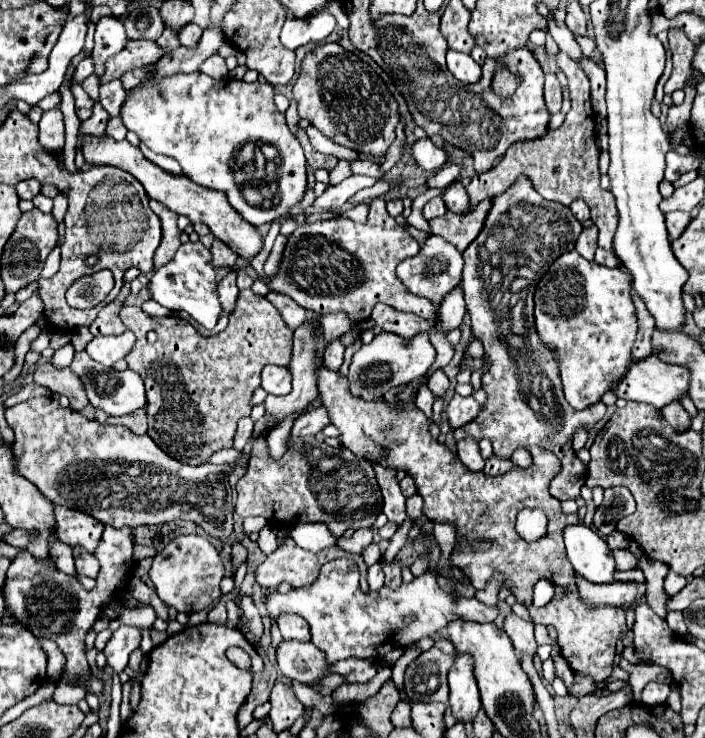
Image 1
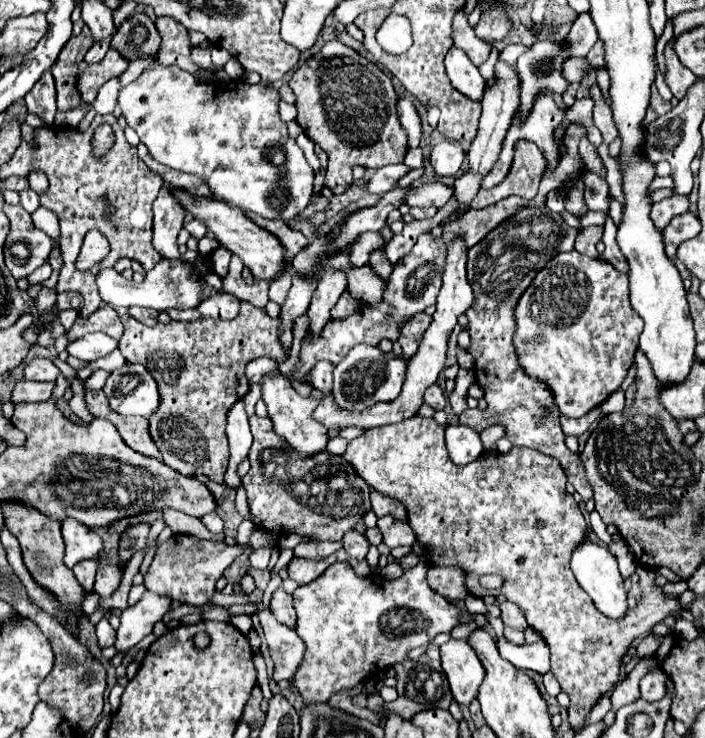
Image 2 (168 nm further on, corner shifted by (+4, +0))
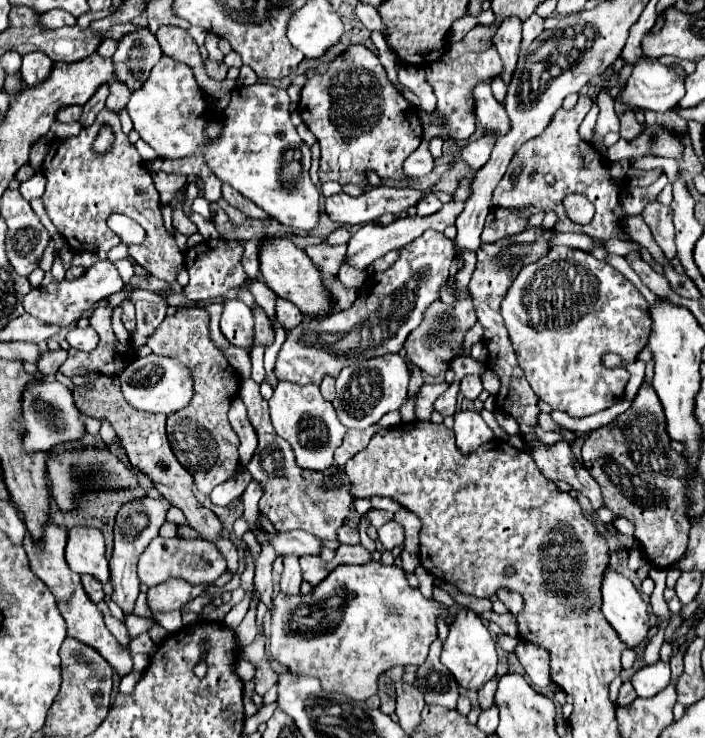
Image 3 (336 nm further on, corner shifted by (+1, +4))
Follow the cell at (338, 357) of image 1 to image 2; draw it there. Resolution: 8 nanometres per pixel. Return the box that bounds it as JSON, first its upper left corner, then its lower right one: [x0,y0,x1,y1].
[311,360,335,394]

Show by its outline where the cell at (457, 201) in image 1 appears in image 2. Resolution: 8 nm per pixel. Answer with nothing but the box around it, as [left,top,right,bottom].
[405,182,453,208]

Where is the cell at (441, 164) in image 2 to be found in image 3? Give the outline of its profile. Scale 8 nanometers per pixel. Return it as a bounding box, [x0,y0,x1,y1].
[458,136,496,170]

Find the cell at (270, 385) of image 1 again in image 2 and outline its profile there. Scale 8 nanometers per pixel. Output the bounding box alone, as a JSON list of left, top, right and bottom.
[259,374,327,458]

